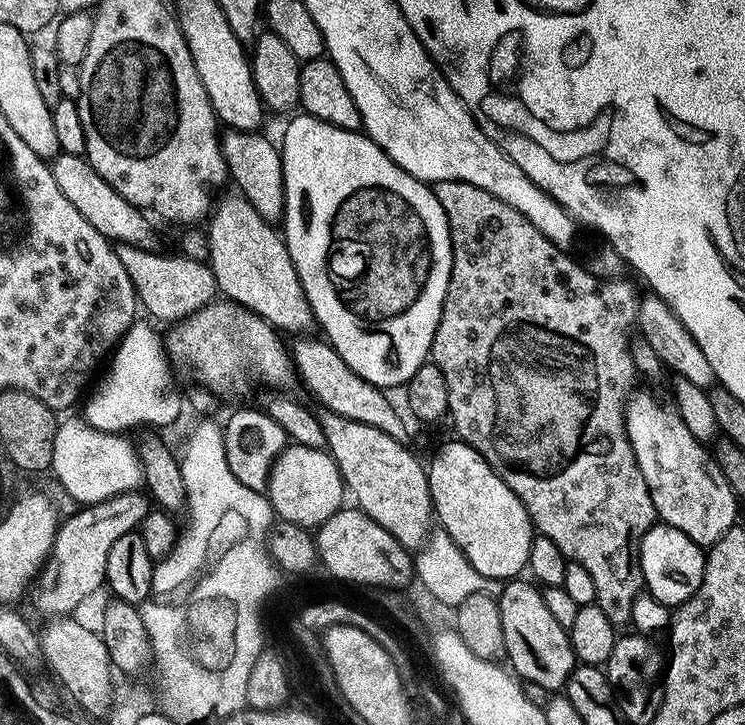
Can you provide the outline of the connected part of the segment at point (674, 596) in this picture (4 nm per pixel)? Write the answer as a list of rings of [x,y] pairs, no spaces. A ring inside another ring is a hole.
[[[663,522],[655,523],[640,541],[640,564],[645,589],[663,607],[677,608],[696,593],[705,570],[705,551],[680,530]]]

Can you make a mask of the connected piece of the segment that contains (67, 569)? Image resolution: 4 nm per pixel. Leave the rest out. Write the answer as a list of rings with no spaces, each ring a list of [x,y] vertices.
[[[135,490],[119,493],[97,504],[85,504],[72,517],[63,517],[52,543],[52,553],[44,561],[30,592],[33,606],[44,618],[75,613],[82,598],[105,587],[110,548],[127,532],[137,531],[149,510],[149,497]]]

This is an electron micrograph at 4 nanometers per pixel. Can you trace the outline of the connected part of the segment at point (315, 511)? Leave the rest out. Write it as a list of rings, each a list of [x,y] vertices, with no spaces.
[[[291,443],[271,468],[266,489],[275,517],[314,530],[343,507],[346,487],[331,454],[325,449]]]

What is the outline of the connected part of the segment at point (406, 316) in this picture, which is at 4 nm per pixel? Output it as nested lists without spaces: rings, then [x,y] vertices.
[[[299,114],[288,124],[282,143],[282,166],[284,167],[284,214],[282,217],[282,235],[288,254],[294,264],[294,270],[300,279],[300,288],[308,300],[313,321],[321,328],[323,339],[331,344],[340,355],[342,362],[358,374],[366,382],[378,389],[389,390],[407,385],[415,371],[429,359],[432,350],[432,339],[438,330],[438,322],[442,314],[442,306],[446,298],[446,290],[450,282],[452,269],[452,243],[448,219],[438,202],[435,191],[425,181],[414,178],[406,170],[402,170],[383,152],[363,131],[351,132],[338,126],[330,126],[318,118],[307,114]]]

